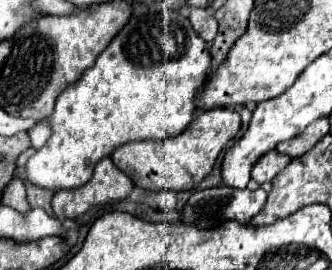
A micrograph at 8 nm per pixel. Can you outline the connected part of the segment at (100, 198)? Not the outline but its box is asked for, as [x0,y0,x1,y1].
[52,158,134,218]

